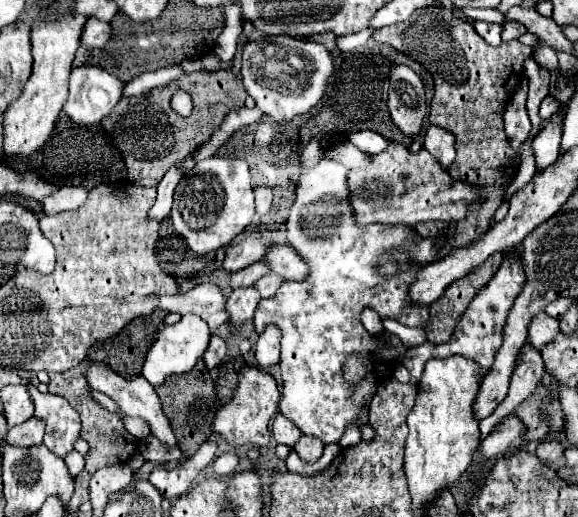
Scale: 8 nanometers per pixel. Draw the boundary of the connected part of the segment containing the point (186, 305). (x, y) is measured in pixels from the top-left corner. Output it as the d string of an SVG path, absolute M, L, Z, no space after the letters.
M199 284L189 292L173 294L173 296L155 296L159 308L165 312L179 312L179 314L197 314L207 322L211 330L225 324L225 296L219 286L215 284Z

